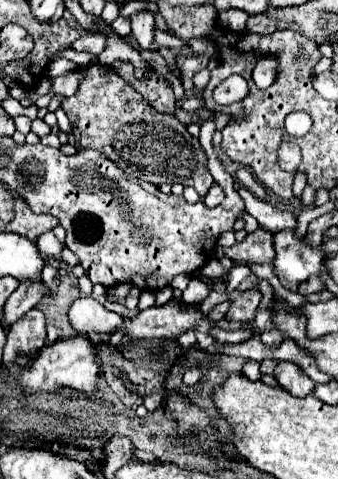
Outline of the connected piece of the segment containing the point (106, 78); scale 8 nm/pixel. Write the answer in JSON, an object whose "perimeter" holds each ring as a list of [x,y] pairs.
{"perimeter":[[[111,66],[83,68],[85,74],[79,82],[77,94],[63,98],[61,102],[65,114],[81,132],[81,148],[103,152],[123,170],[131,170],[131,176],[139,180],[149,180],[157,186],[193,186],[203,198],[213,184],[213,176],[207,168],[207,154],[199,140],[187,132],[187,126],[171,114],[159,114],[153,110],[153,106],[149,106],[133,86],[119,78]]]}

